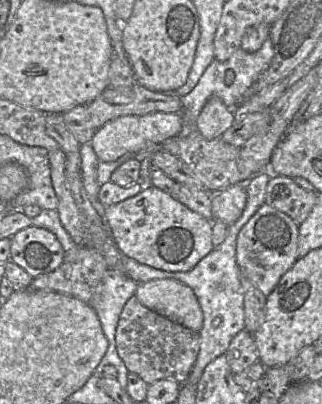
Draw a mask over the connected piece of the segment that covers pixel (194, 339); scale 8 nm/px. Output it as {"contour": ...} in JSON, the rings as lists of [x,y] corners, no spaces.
{"contour":[[[133,295],[120,314],[116,328],[116,347],[128,371],[138,374],[147,384],[170,378],[183,384],[197,359],[200,336],[148,309]]]}

